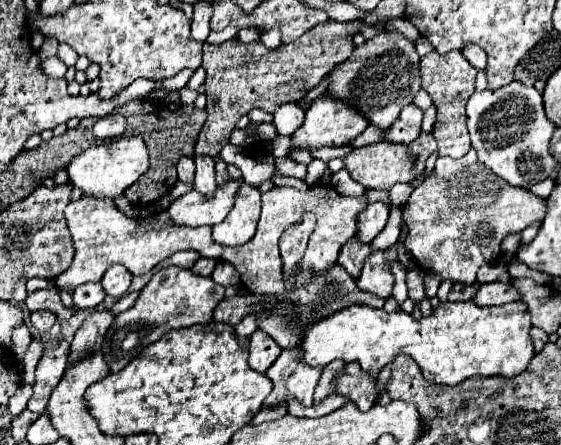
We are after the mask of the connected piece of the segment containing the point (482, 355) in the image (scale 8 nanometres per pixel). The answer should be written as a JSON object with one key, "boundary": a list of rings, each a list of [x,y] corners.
{"boundary":[[[461,301],[461,303],[439,303],[431,315],[423,315],[421,319],[415,319],[411,313],[405,313],[401,309],[387,313],[385,309],[371,309],[353,305],[349,309],[343,309],[341,313],[335,313],[317,325],[309,327],[305,331],[305,345],[301,349],[305,351],[305,363],[307,365],[329,365],[335,359],[341,359],[345,363],[359,363],[363,371],[377,377],[387,363],[391,363],[399,353],[409,355],[419,367],[427,381],[441,383],[441,385],[457,385],[469,377],[491,377],[491,375],[503,375],[503,377],[515,377],[525,371],[527,363],[535,355],[533,341],[529,337],[531,331],[531,319],[527,305],[523,301],[505,303],[497,307],[479,307],[473,301]]]}

